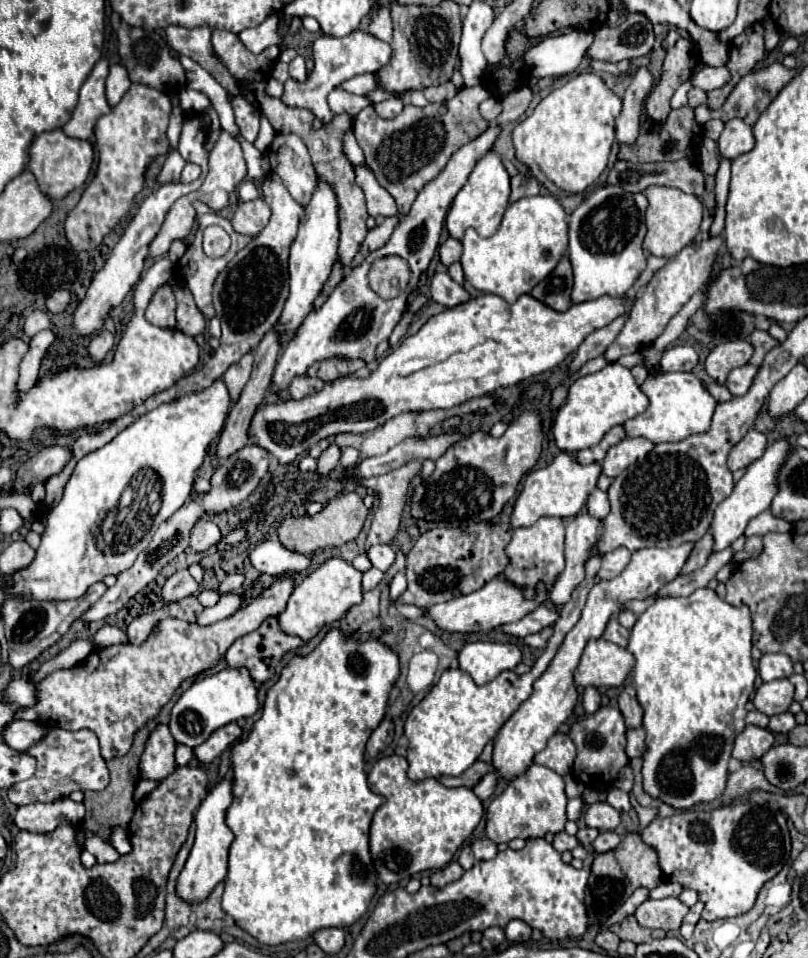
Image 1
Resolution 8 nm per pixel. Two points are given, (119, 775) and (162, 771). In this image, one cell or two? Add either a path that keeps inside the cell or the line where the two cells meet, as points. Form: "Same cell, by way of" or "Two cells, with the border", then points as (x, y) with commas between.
Two cells, with the border (141, 779), (139, 765), (144, 753), (146, 740), (157, 723), (163, 722), (168, 725)

